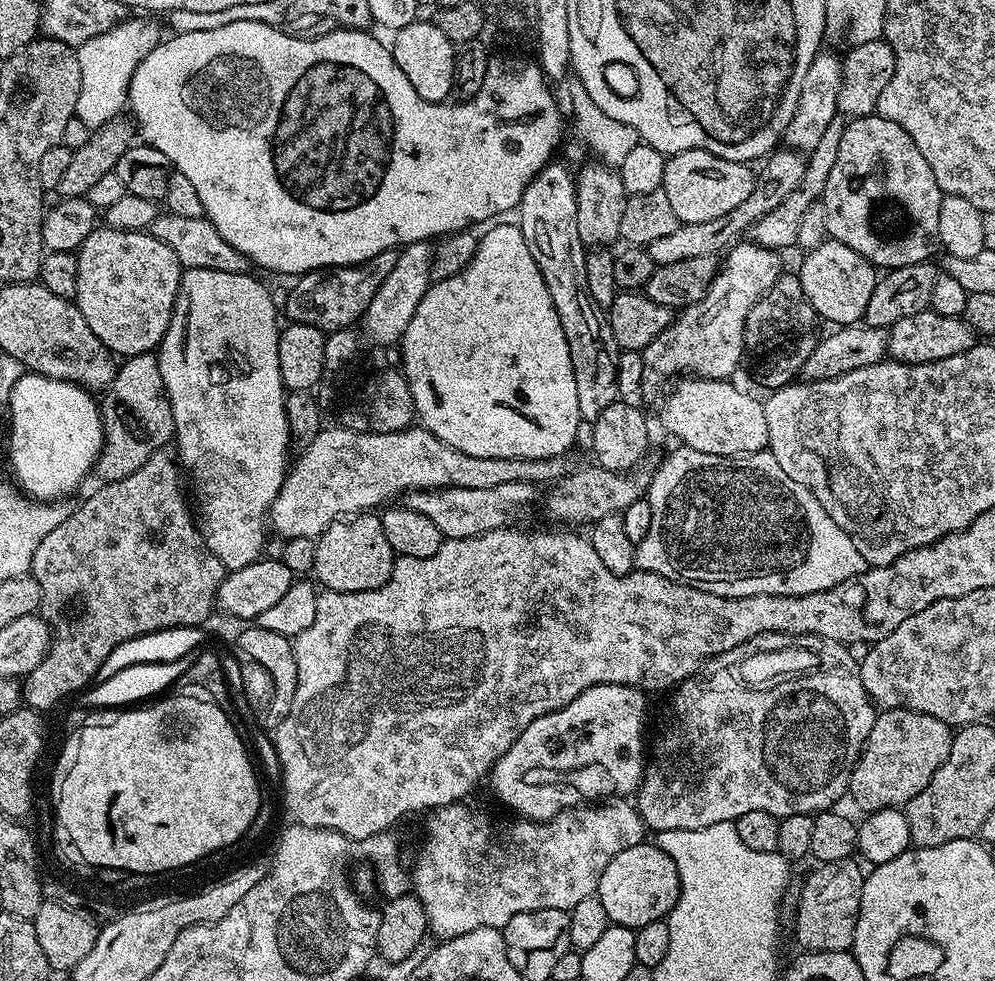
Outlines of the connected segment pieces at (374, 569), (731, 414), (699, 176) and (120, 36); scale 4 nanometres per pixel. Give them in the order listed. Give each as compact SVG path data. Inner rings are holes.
M357 514L331 524L316 540L316 553L312 572L315 579L330 592L361 592L362 590L378 590L390 578L394 553L390 542L386 542L386 534L382 531L382 522L376 514Z
M694 375L677 379L660 408L661 426L683 447L702 450L702 454L749 456L765 451L768 431L763 403L732 383L731 379L707 380Z
M682 150L673 152L664 161L664 187L674 214L681 224L711 222L722 214L730 214L742 202L746 202L750 190L754 190L757 173L751 172L748 164L730 162L710 154L706 150Z
M144 14L125 18L121 24L115 24L106 34L90 38L90 42L81 44L76 49L78 70L82 70L82 86L78 90L75 119L78 119L90 130L101 128L106 122L117 119L120 111L125 111L128 102L128 87L134 70L154 50L162 39L160 28ZM145 16L145 17L144 17Z

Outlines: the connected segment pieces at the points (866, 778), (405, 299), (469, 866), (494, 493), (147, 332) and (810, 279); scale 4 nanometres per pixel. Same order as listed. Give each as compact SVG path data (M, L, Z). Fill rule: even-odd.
M885 708L877 715L874 726L864 743L864 749L848 779L847 795L861 808L861 813L867 814L880 811L883 808L903 809L904 805L914 798L914 794L922 794L926 790L926 782L934 778L938 766L946 762L952 745L953 729L938 718L930 718L930 714L922 714L905 708Z
M421 242L405 244L396 252L394 270L386 274L382 286L378 286L374 298L370 298L370 306L362 317L362 332L367 343L369 340L372 344L396 346L404 339L406 326L410 326L410 318L414 318L414 310L418 310L418 302L422 302L430 283L428 271L432 261L432 249L431 243Z
M624 798L565 808L547 822L511 818L497 828L486 813L466 805L464 802L448 804L429 815L432 817L424 828L424 845L412 868L412 884L416 887L413 888L414 895L422 902L431 935L440 936L436 938L441 941L470 934L470 930L475 928L502 930L514 914L530 910L570 910L578 906L582 898L596 895L602 870L610 866L614 854L622 854L622 850L630 850L630 846L638 846L646 840L644 819Z
M506 482L502 486L490 486L490 490L414 488L404 493L402 504L410 510L418 510L418 514L426 514L445 540L457 540L505 527L519 508L535 502L536 492L537 485L531 482Z
M98 226L88 235L86 242L82 242L82 246L76 252L76 261L78 290L74 303L78 310L82 310L86 326L94 330L94 334L108 347L108 351L117 357L127 358L159 349L170 326L182 275L178 258L174 258L174 250L170 250L166 242L158 242L158 238L154 238L148 230L127 232Z
M831 238L807 249L803 255L804 261L800 264L798 275L802 290L817 317L821 321L829 320L832 326L861 323L866 314L866 306L870 306L870 294L874 294L878 279L874 265L862 258L858 250L850 250L850 246Z

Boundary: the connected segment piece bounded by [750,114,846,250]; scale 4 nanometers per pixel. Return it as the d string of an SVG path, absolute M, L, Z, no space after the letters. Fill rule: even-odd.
M837 114L834 118L830 118L830 127L823 132L818 146L814 146L814 150L807 153L808 169L802 178L802 186L798 190L794 190L794 194L789 194L778 205L778 210L770 210L770 214L765 214L763 218L758 218L758 222L754 222L754 226L750 229L751 243L756 244L759 248L775 248L777 250L785 250L784 248L793 247L796 244L798 229L800 229L806 210L814 201L821 199L826 190L826 178L830 178L830 169L838 158L838 146L842 142L845 123L843 115Z

